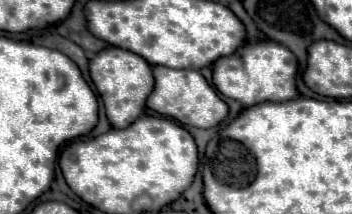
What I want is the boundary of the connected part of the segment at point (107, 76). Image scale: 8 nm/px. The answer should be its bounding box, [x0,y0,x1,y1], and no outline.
[89,46,155,128]

